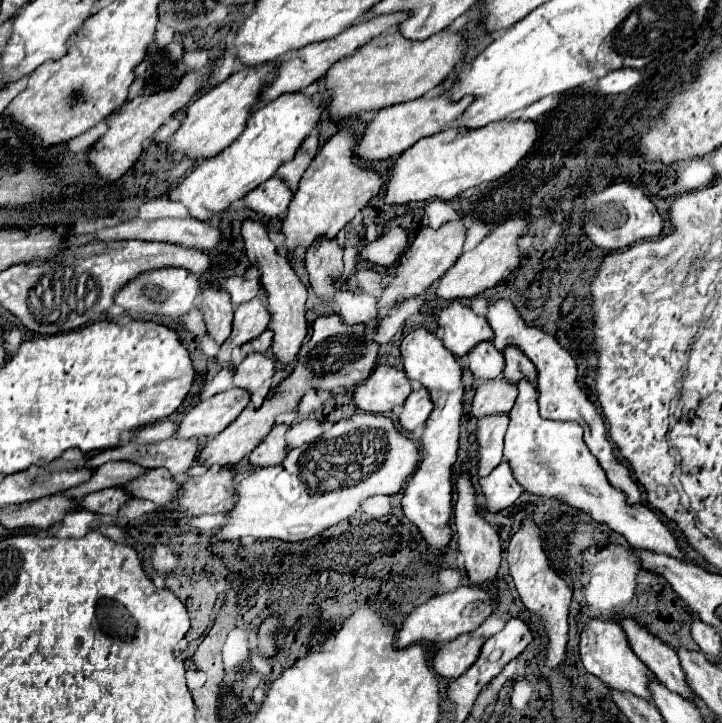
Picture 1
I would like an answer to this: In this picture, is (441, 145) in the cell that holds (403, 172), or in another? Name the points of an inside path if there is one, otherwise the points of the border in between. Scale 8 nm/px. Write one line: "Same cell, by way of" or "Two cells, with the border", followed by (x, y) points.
Same cell, by way of (425, 162)

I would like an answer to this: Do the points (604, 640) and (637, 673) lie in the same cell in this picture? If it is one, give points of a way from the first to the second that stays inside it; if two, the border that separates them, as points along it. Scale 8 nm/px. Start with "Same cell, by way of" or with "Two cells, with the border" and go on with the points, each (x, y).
Same cell, by way of (619, 660)

